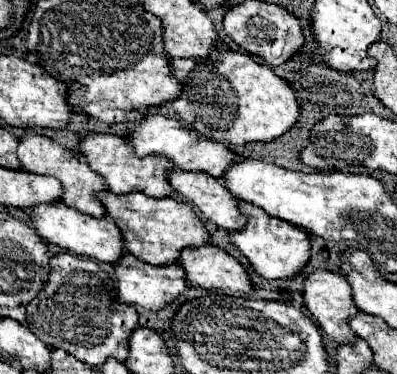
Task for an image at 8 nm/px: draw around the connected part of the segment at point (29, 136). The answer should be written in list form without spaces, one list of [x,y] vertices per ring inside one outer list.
[[[27,132],[25,138],[19,144],[17,154],[19,154],[19,160],[21,160],[25,170],[29,170],[33,174],[53,176],[53,178],[57,178],[65,186],[65,204],[67,206],[77,208],[79,212],[89,214],[93,218],[103,218],[105,216],[105,206],[97,200],[99,192],[109,190],[105,180],[97,172],[93,172],[87,162],[79,160],[71,150],[61,148],[57,142],[53,142],[53,140],[45,138],[45,136],[39,136],[35,132]]]

